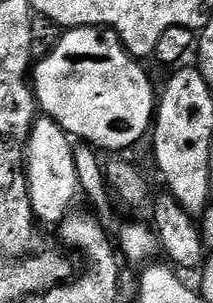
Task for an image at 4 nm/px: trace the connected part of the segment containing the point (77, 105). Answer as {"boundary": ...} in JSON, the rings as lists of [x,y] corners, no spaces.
{"boundary":[[[68,28],[60,35],[59,45],[34,65],[33,91],[38,107],[44,117],[51,117],[64,129],[69,137],[74,138],[76,141],[84,140],[85,143],[92,144],[95,148],[108,148],[109,151],[115,152],[111,154],[122,153],[119,152],[122,148],[131,148],[143,135],[145,137],[148,135],[149,129],[153,124],[153,117],[156,114],[157,88],[151,85],[151,80],[147,77],[146,70],[139,64],[142,63],[136,57],[128,54],[127,48],[121,42],[121,38],[112,28]]]}

